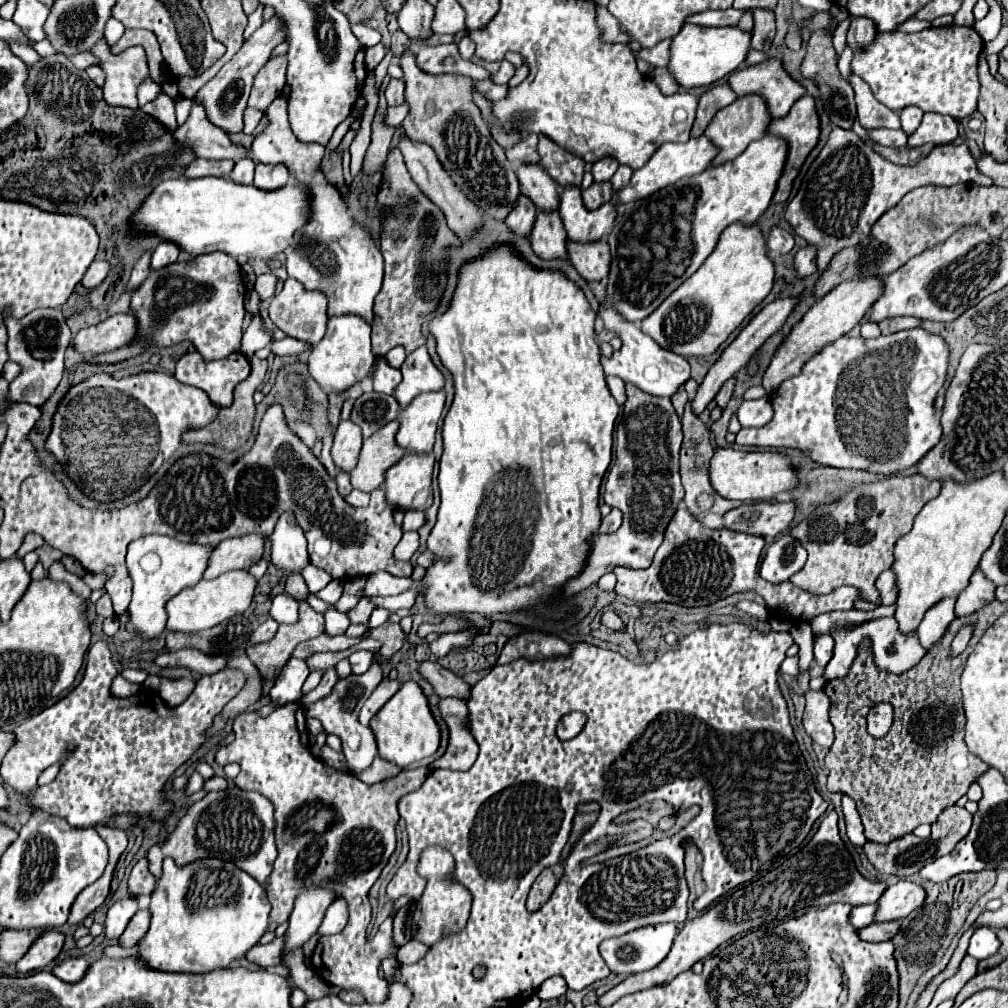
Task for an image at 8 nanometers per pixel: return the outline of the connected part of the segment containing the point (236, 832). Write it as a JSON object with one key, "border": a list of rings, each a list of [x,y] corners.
{"border":[[[239,787],[207,793],[201,801],[187,809],[173,833],[161,845],[153,845],[149,849],[149,871],[155,877],[161,875],[165,857],[173,857],[177,865],[187,865],[201,857],[221,857],[233,861],[237,867],[245,869],[253,879],[265,885],[277,857],[273,841],[273,805],[259,793],[247,793]]]}

